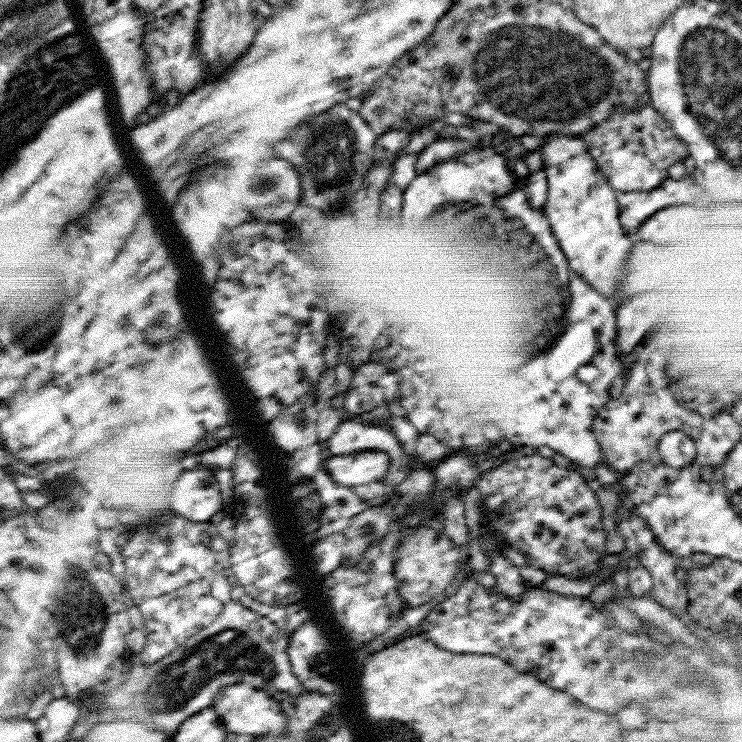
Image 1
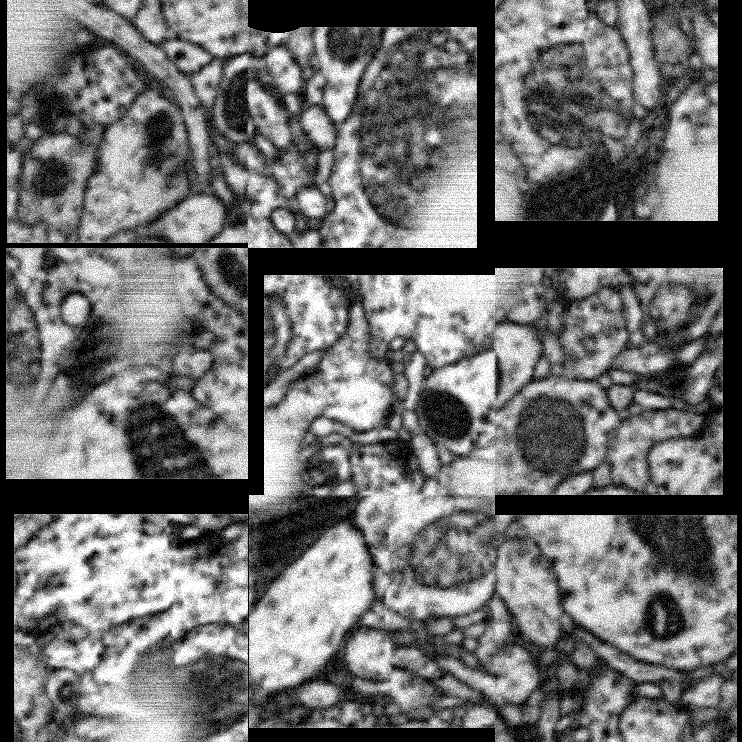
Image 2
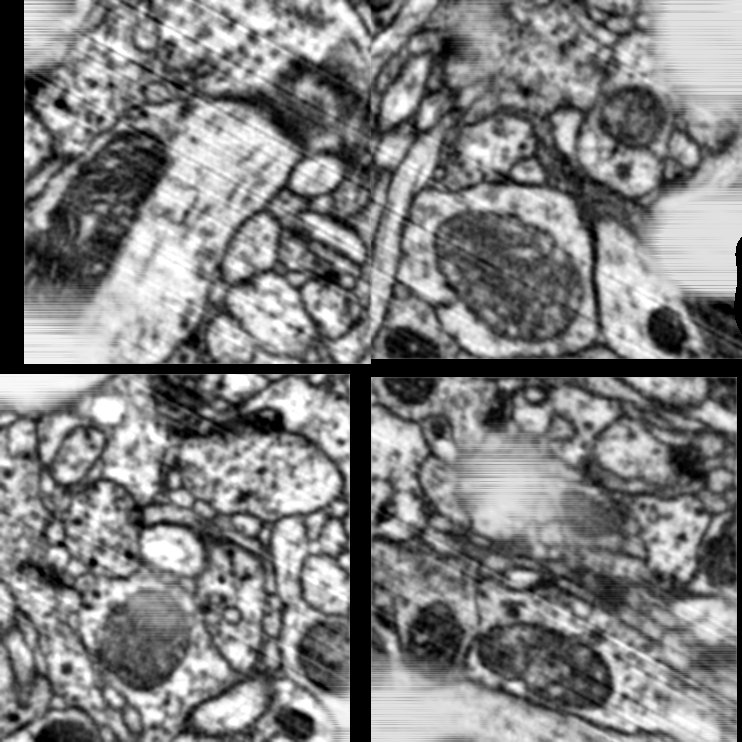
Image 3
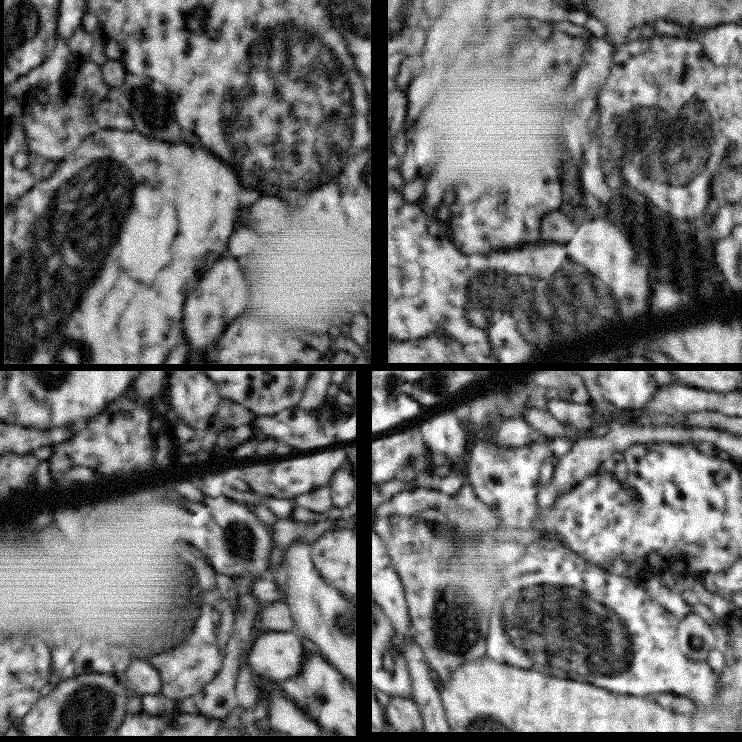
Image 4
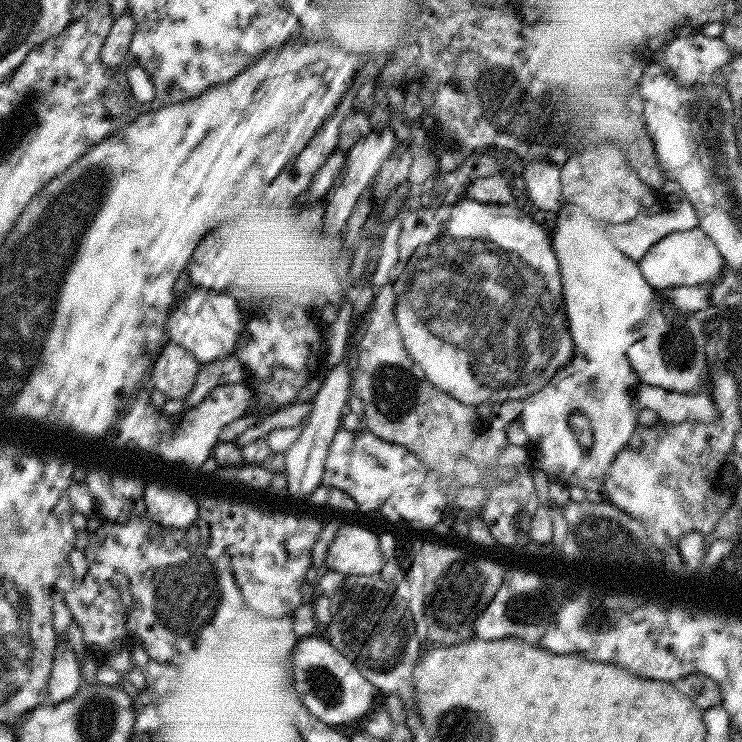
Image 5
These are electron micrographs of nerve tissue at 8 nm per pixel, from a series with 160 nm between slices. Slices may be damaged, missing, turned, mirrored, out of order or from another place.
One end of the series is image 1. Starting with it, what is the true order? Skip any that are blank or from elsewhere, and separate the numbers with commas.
1, 5, 3, 4, 2

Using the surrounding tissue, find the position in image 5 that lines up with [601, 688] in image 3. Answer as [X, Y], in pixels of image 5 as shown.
[631, 631]

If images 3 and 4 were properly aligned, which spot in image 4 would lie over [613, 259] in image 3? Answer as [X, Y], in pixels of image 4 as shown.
[650, 286]

